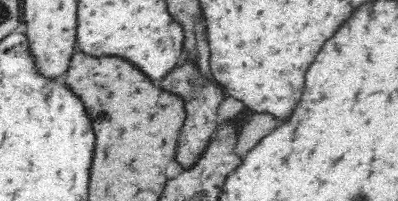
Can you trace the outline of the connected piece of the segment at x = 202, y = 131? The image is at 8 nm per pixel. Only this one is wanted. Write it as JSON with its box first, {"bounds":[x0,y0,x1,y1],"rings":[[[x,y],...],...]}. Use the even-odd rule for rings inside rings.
{"bounds":[159,62,227,169],"rings":[[[185,62],[185,67],[179,67],[177,71],[171,71],[171,75],[167,75],[167,79],[163,79],[159,83],[159,87],[167,93],[173,95],[183,95],[183,107],[185,107],[185,127],[181,131],[179,137],[179,147],[177,147],[177,163],[183,169],[191,169],[201,157],[201,154],[207,149],[210,141],[213,139],[215,132],[219,129],[218,126],[218,109],[219,105],[227,95],[219,87],[212,87],[207,80],[205,80],[196,67],[191,67],[189,63]]]}

